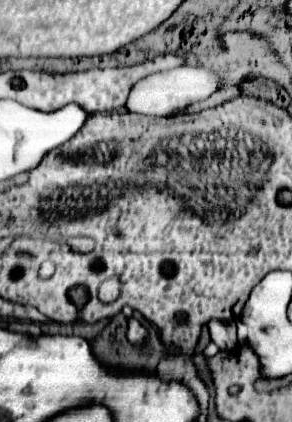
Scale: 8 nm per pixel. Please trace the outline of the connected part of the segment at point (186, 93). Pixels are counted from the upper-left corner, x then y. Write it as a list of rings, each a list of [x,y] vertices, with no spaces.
[[[180,66],[168,72],[158,72],[152,74],[144,80],[140,80],[126,102],[126,108],[130,112],[138,112],[138,114],[148,114],[148,116],[170,116],[174,112],[184,112],[186,108],[190,108],[196,102],[202,102],[204,98],[208,98],[212,92],[218,90],[218,78],[214,78],[214,72],[202,68],[202,66]]]

